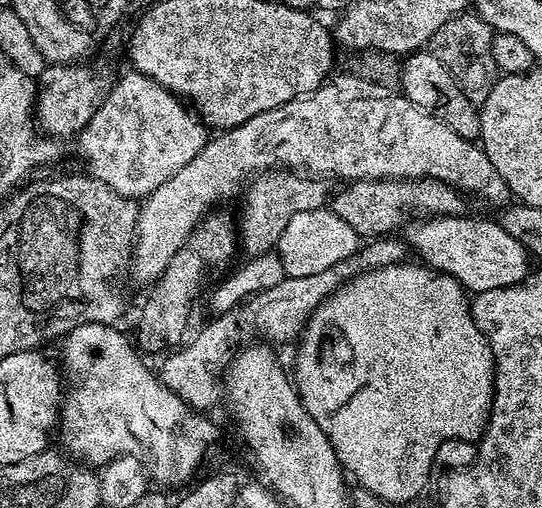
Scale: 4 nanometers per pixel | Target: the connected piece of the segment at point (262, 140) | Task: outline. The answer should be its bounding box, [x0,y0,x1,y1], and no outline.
[129,75,509,283]

